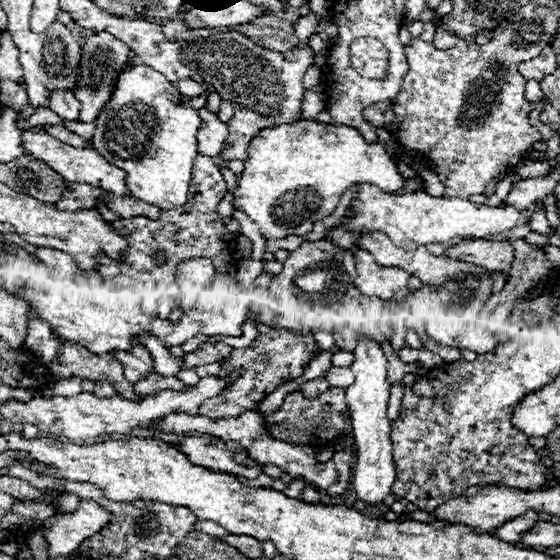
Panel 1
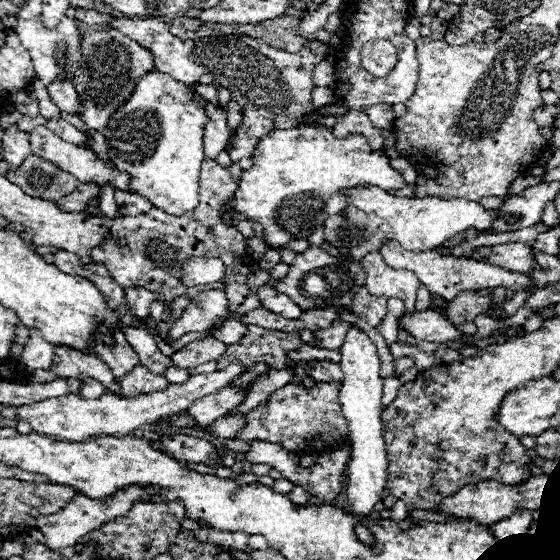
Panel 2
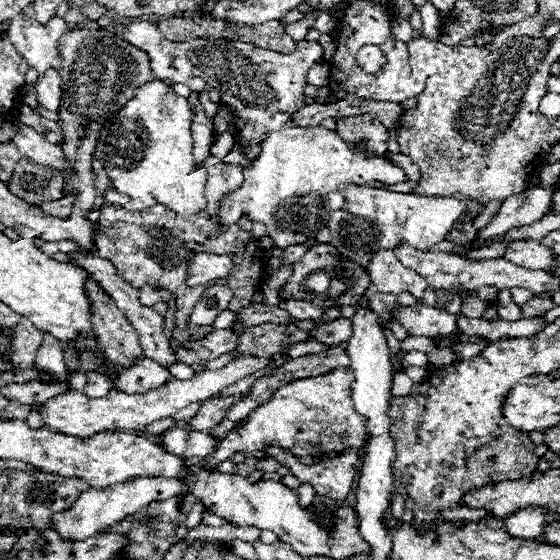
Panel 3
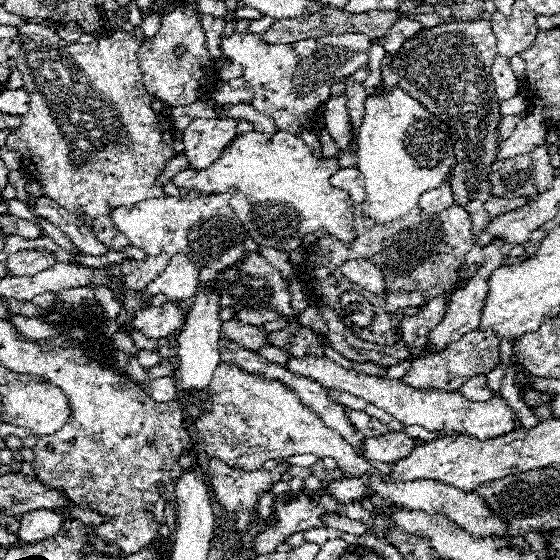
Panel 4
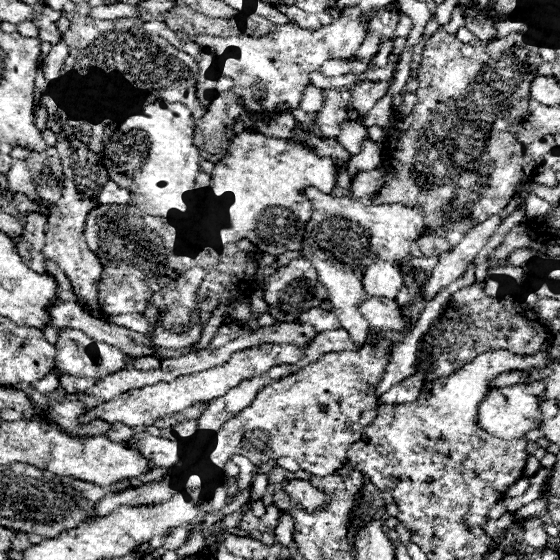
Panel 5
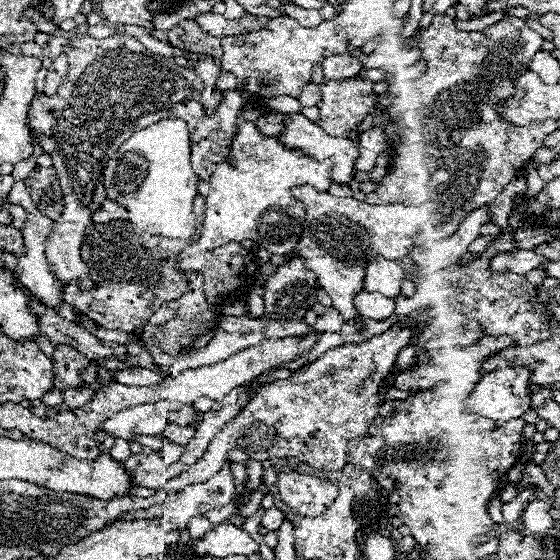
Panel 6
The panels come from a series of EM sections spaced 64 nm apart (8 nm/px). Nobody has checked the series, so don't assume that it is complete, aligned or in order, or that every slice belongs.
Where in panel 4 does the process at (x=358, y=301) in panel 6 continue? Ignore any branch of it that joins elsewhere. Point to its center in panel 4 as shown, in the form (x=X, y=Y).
(x=156, y=324)

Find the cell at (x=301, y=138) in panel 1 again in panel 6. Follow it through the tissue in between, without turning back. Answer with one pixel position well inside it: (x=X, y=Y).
(x=250, y=197)

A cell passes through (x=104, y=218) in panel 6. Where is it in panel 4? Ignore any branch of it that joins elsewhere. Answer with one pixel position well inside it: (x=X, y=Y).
(x=434, y=201)

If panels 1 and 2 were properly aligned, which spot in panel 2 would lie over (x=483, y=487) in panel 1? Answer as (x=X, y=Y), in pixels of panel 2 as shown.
(x=474, y=486)

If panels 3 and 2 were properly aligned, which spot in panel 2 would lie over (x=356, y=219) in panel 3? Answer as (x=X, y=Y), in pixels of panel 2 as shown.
(x=347, y=223)

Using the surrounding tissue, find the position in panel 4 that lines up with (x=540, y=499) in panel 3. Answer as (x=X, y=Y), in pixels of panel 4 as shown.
(x=28, y=503)

